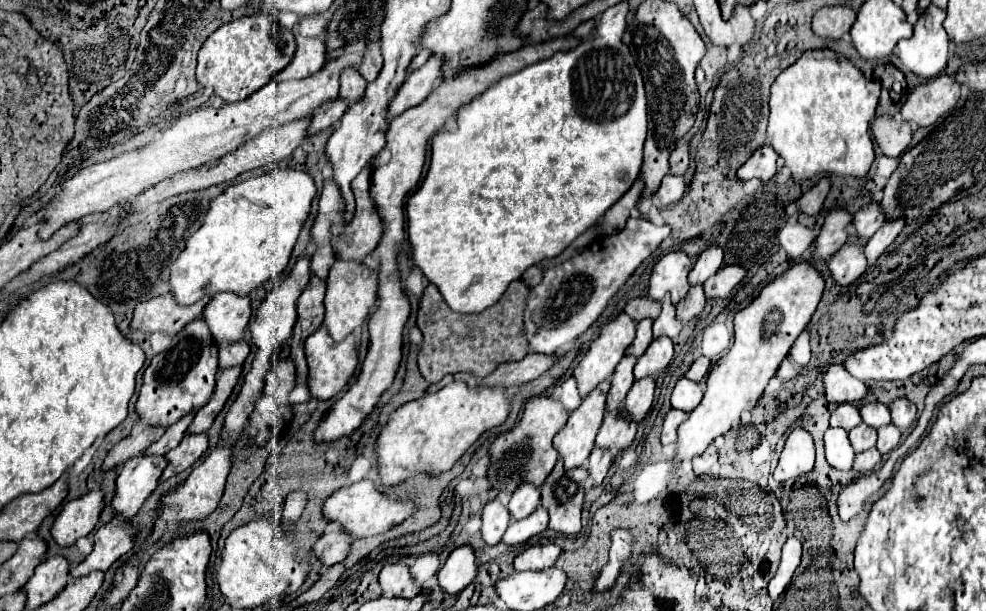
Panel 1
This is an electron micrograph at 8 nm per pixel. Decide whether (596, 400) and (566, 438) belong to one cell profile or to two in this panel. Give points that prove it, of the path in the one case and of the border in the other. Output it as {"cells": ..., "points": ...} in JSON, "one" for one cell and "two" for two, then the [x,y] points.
{"cells":"one","points":[[591,426]]}

